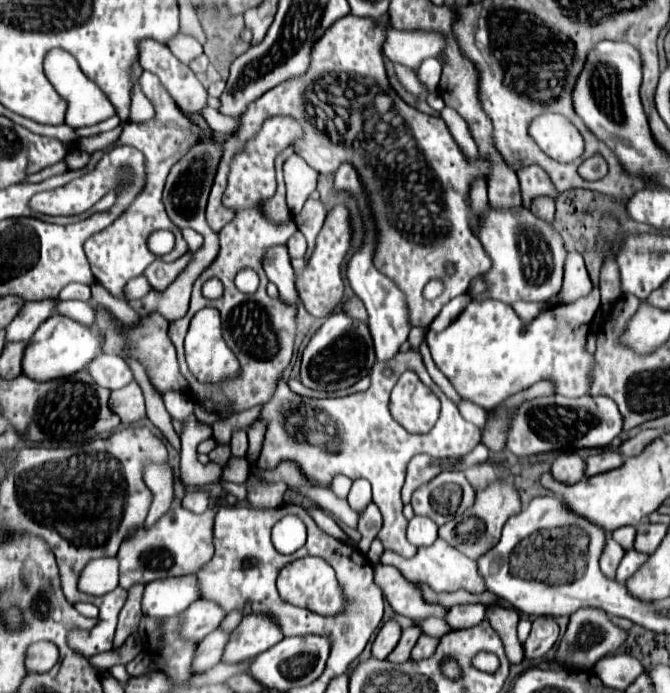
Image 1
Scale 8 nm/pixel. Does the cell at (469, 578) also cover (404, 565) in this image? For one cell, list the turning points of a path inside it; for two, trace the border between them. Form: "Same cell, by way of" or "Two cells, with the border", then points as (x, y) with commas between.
Same cell, by way of (443, 573)

